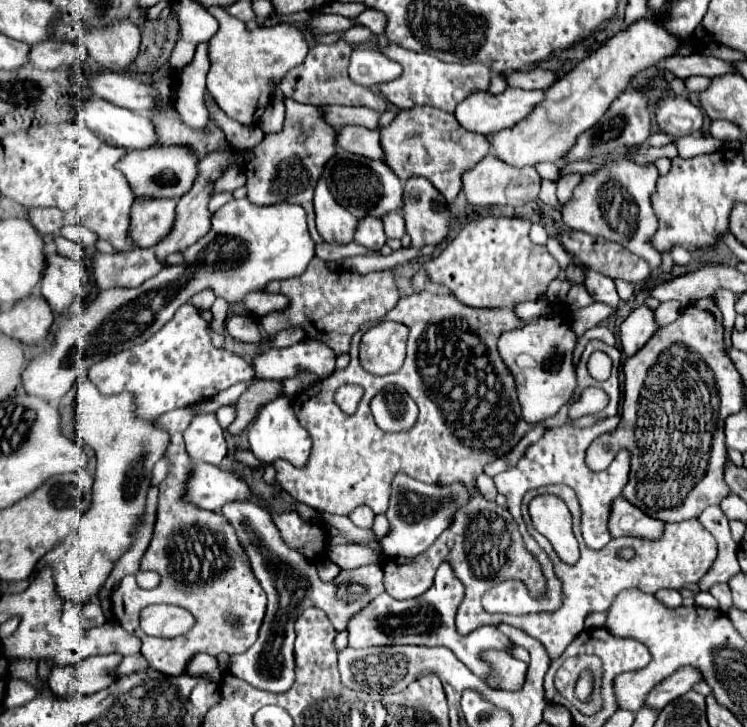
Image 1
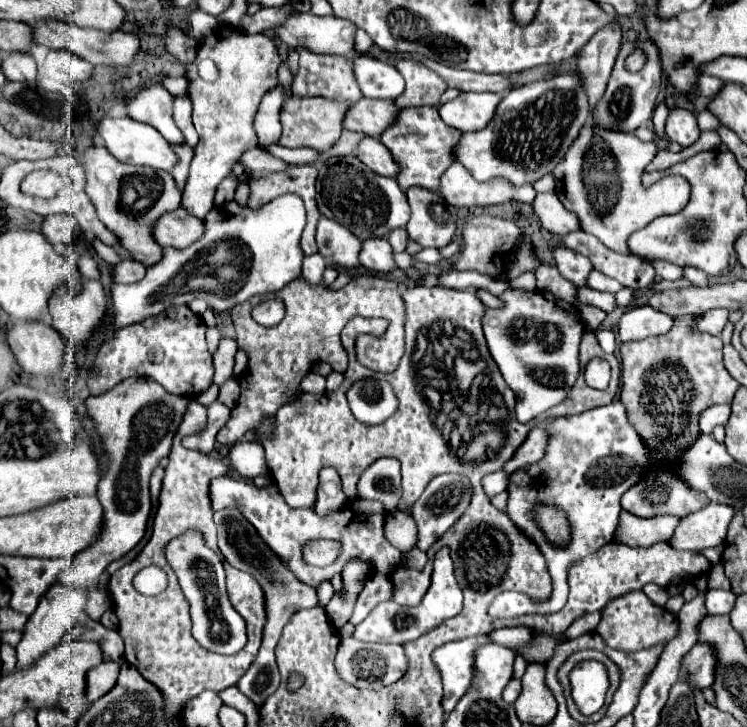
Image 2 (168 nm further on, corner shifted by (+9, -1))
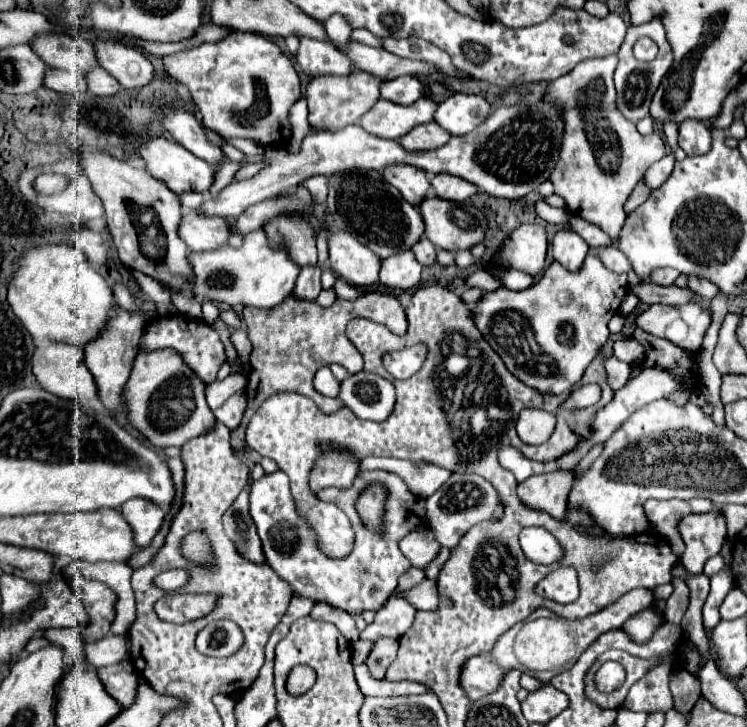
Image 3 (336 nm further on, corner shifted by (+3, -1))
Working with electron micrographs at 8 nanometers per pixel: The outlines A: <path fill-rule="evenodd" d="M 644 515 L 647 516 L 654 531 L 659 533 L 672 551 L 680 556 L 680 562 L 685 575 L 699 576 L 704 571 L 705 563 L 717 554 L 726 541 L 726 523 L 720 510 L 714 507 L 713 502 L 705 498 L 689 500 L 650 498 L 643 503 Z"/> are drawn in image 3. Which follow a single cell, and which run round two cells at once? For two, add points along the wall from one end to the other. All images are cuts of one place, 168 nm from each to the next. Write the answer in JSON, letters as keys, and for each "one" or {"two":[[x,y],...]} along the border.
{"A":{"two":[[714,508],[702,513],[686,514],[678,522],[677,531],[685,545],[680,556]]}}

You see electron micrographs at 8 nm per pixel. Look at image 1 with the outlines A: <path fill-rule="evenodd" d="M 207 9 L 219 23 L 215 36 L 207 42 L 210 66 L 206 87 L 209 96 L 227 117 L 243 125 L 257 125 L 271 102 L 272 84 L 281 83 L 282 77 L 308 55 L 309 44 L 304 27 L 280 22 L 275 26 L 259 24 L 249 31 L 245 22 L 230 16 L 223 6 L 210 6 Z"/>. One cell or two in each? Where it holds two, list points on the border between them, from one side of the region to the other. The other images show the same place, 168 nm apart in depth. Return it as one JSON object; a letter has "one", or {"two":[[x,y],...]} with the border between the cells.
{"A":"one"}

